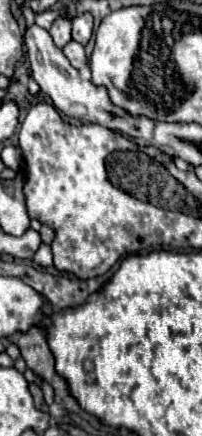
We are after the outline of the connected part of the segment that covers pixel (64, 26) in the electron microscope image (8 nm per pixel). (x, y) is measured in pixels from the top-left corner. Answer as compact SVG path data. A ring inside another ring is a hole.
M56 17L52 29L50 29L50 35L54 39L54 43L58 47L64 47L72 37L70 37L70 29L72 29L72 23L68 17Z

